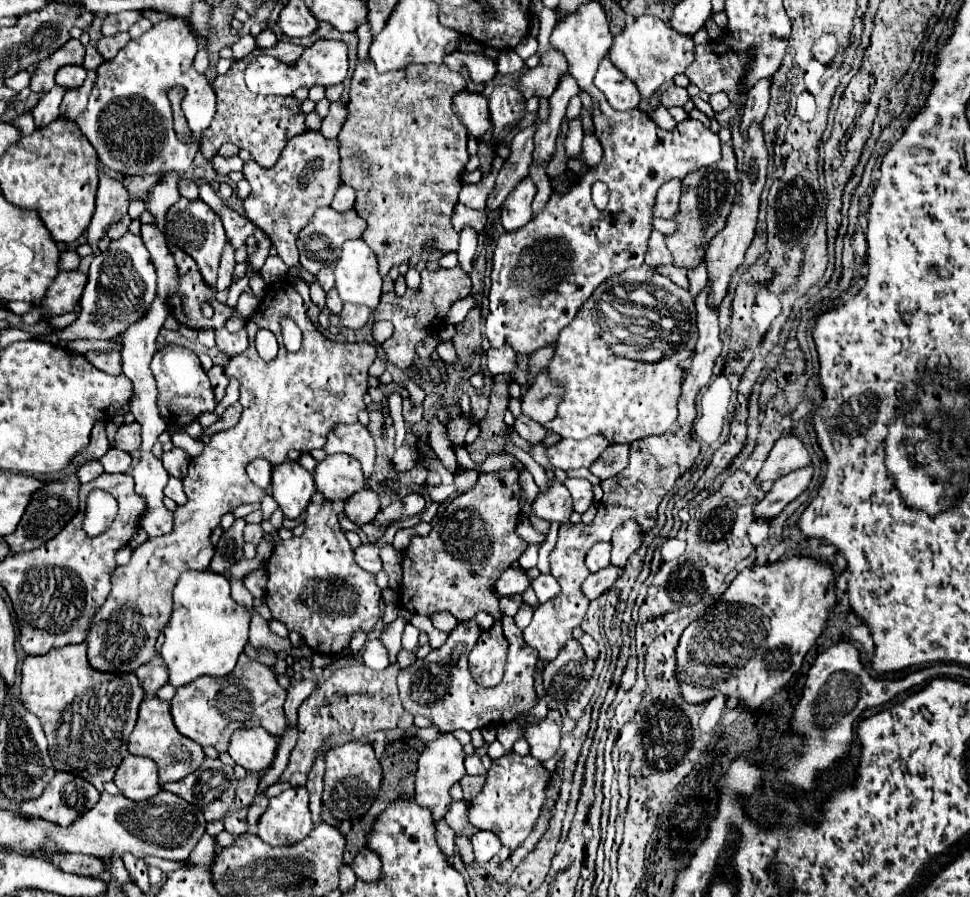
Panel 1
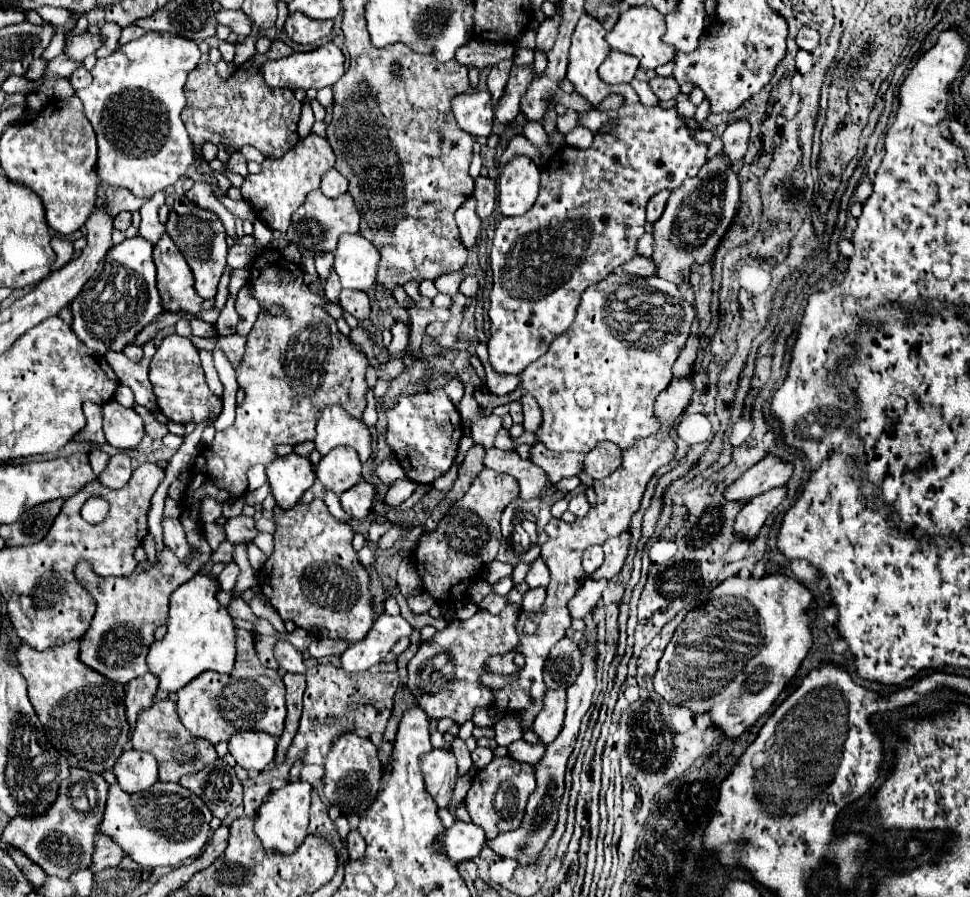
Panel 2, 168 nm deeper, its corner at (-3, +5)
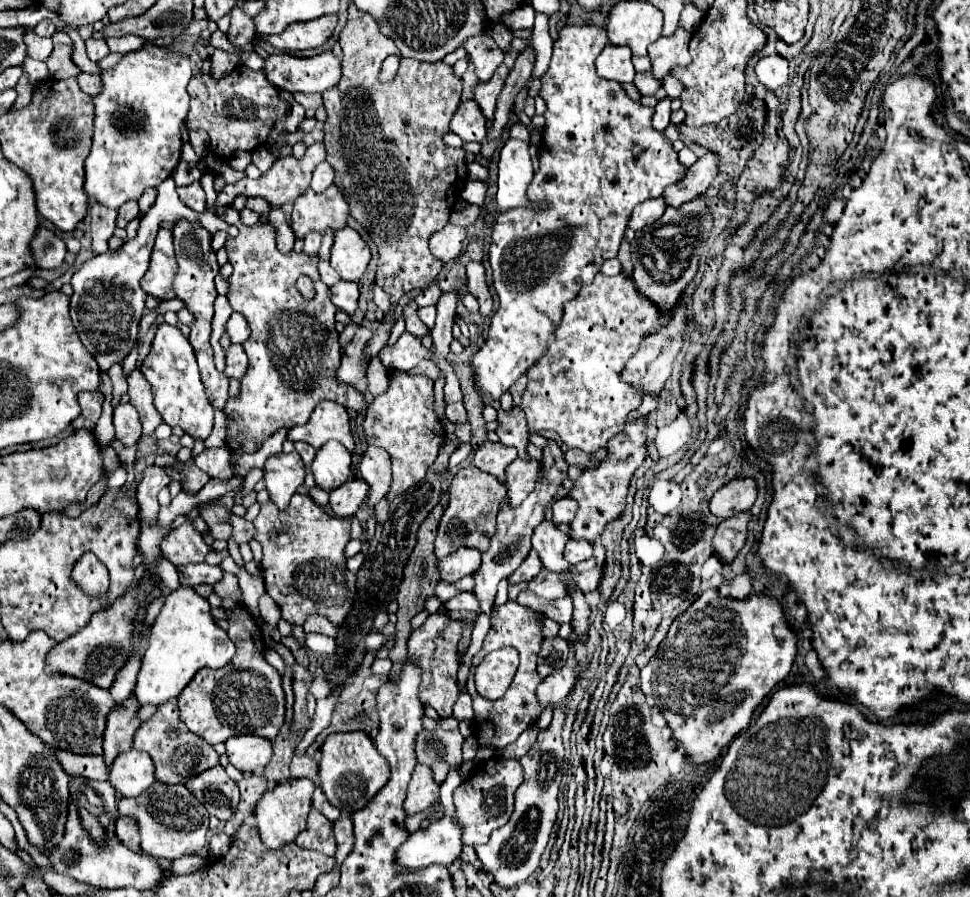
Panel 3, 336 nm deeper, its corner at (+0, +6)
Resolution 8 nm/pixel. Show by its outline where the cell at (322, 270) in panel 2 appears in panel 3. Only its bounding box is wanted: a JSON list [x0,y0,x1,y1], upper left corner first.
[305,234,321,256]

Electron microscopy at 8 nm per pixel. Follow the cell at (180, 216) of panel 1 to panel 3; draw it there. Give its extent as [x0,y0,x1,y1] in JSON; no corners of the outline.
[173,218,229,408]

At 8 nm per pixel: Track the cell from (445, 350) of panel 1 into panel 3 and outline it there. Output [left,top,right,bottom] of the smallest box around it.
[403,304,431,338]

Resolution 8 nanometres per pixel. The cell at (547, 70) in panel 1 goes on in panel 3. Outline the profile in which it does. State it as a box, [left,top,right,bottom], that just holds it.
[473,64,509,120]

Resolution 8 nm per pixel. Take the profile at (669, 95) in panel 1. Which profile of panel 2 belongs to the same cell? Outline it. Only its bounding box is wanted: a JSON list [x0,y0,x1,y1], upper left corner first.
[648,77,680,101]

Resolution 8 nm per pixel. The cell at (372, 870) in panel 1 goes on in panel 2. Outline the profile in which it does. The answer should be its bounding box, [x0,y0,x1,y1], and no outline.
[346,829,366,859]

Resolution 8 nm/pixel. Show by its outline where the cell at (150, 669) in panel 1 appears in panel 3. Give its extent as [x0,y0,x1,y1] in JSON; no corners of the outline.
[103,694,141,766]

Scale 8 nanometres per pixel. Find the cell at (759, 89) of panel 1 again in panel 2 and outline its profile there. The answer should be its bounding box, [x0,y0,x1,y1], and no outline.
[722,121,750,165]

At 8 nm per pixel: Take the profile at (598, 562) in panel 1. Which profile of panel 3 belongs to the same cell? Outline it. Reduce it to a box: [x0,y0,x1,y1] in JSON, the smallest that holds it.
[565,540,593,564]

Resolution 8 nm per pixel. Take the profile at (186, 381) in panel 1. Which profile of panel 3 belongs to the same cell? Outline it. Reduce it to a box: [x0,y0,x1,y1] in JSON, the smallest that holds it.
[141,324,213,438]

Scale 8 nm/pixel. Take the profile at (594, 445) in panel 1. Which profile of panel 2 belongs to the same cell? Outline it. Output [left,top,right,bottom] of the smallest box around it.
[530,443,584,483]

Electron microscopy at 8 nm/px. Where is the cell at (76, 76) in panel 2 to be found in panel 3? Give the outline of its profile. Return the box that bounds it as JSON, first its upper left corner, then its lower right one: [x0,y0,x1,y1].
[77,74,101,96]

